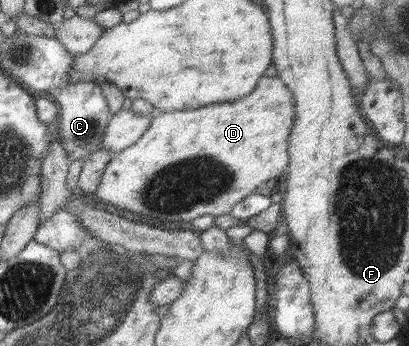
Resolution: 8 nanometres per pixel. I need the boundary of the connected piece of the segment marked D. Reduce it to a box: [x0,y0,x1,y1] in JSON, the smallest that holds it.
[93,76,294,222]

